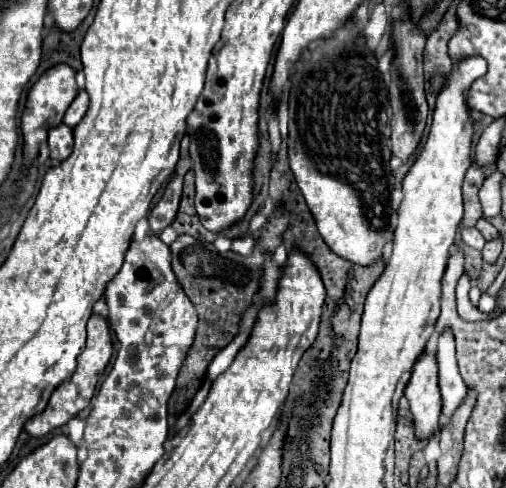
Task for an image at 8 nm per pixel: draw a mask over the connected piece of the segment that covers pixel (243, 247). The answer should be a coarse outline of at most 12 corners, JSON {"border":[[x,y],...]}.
{"border":[[255,238],[233,240],[231,250],[249,256],[255,246]]}

